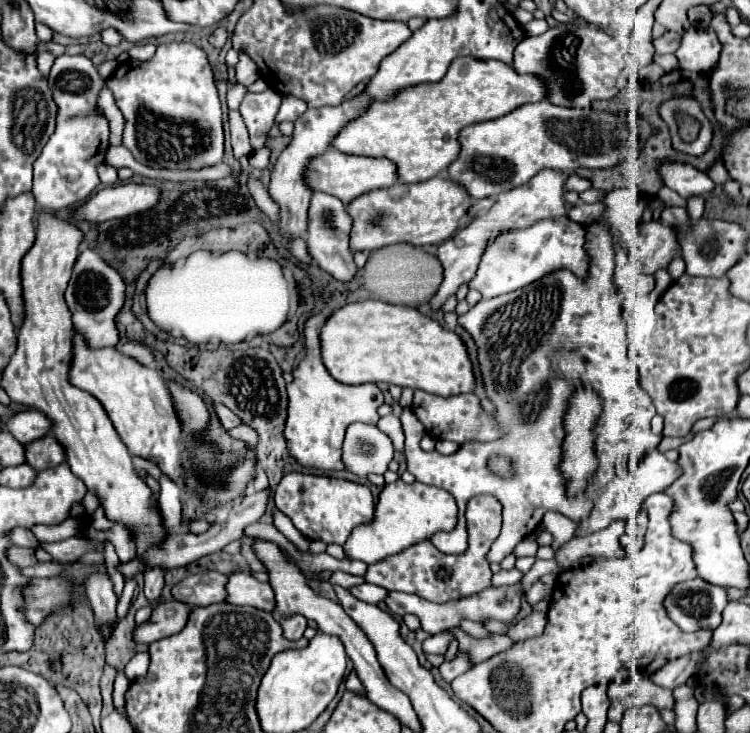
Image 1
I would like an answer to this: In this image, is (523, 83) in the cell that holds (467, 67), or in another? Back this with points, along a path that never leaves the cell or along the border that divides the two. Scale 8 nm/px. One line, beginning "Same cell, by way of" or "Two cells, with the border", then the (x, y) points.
Same cell, by way of (488, 69)

